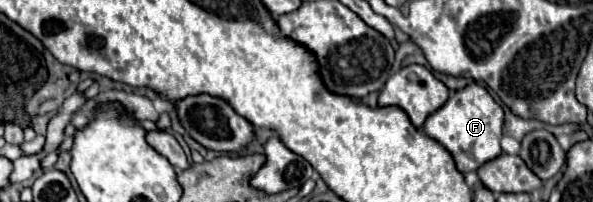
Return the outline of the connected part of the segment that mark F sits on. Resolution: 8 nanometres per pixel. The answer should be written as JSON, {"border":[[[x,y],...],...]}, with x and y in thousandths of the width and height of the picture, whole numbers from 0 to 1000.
{"border":[[[794,411],[774,450],[764,450],[754,510],[727,559],[713,609],[713,649],[740,698],[767,787],[777,856],[804,847],[815,807],[845,767],[845,639],[848,540],[835,510],[825,450],[804,411]]]}

